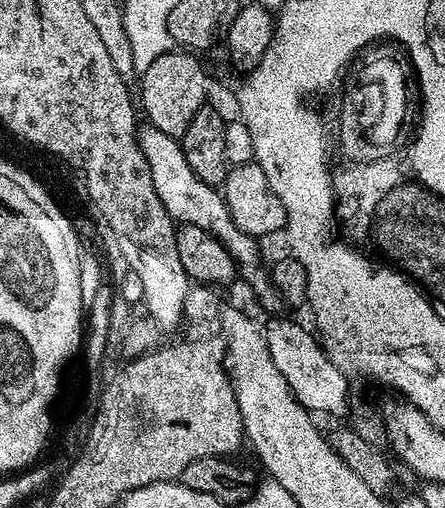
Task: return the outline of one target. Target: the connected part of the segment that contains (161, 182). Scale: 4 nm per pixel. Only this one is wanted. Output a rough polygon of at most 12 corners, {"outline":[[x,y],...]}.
{"outline":[[148,123],[137,142],[174,222],[203,227],[261,301],[275,301],[258,238],[235,227],[178,138]]}

